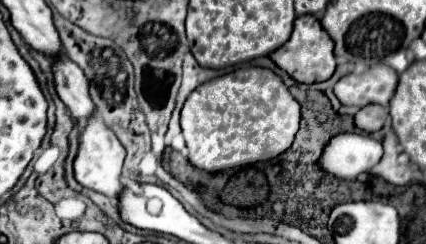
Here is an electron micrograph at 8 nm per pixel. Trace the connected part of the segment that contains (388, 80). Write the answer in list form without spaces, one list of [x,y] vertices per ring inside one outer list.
[[[373,66],[369,68],[367,72],[363,74],[347,74],[343,76],[337,84],[335,84],[335,96],[343,102],[343,104],[349,104],[349,106],[359,106],[363,108],[365,104],[381,104],[381,106],[387,106],[391,96],[393,96],[393,90],[397,86],[397,80],[399,80],[399,74],[393,70],[393,68],[387,68],[387,66]]]

